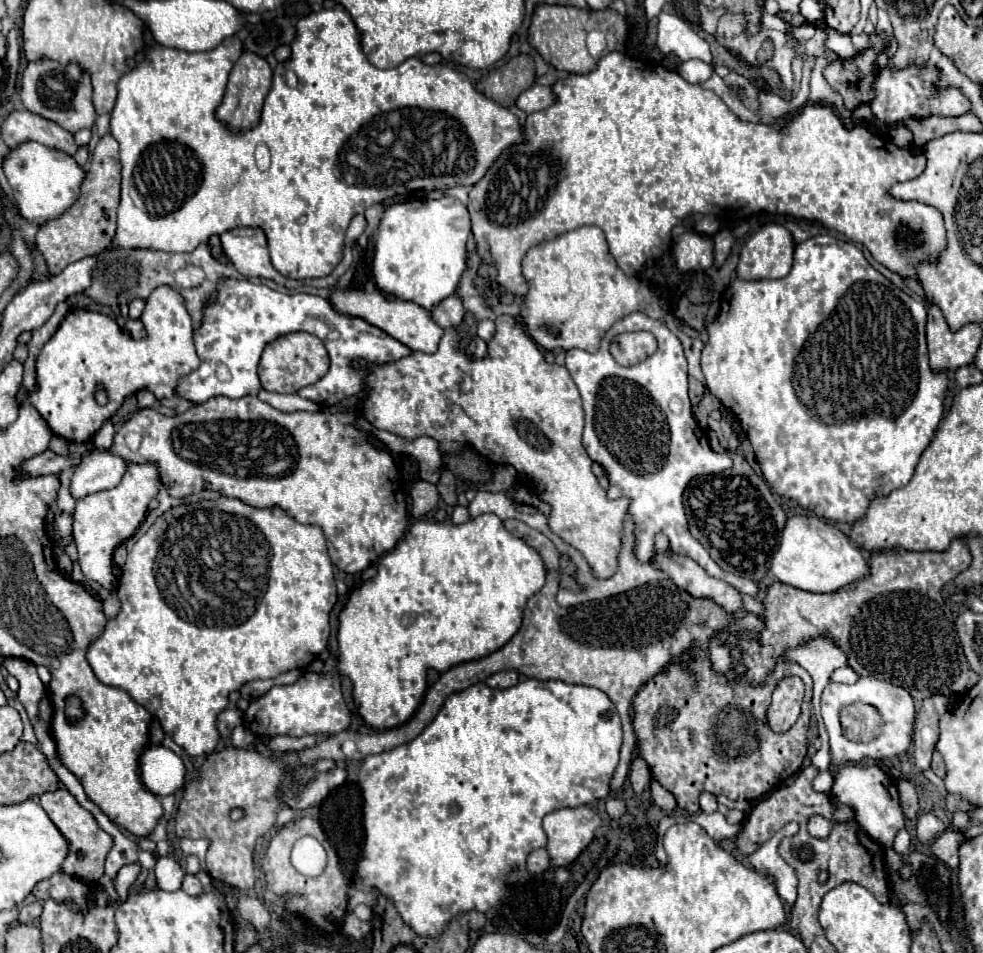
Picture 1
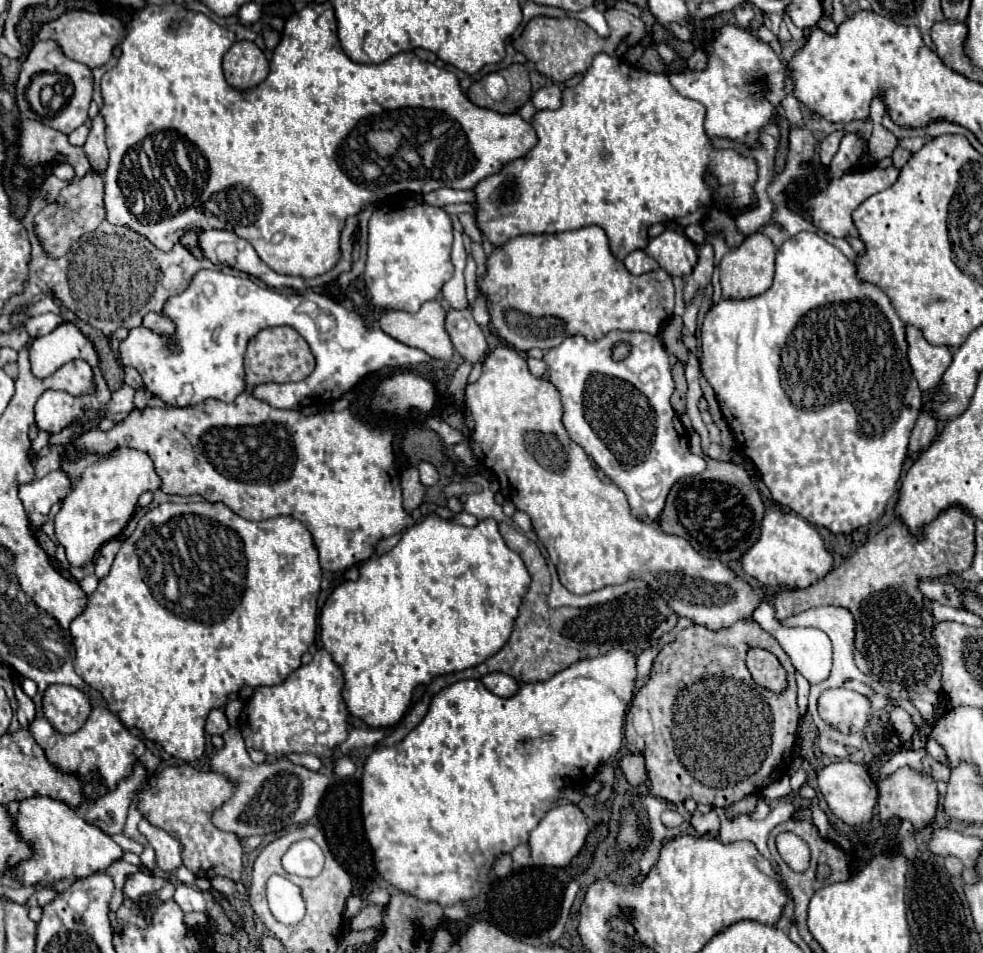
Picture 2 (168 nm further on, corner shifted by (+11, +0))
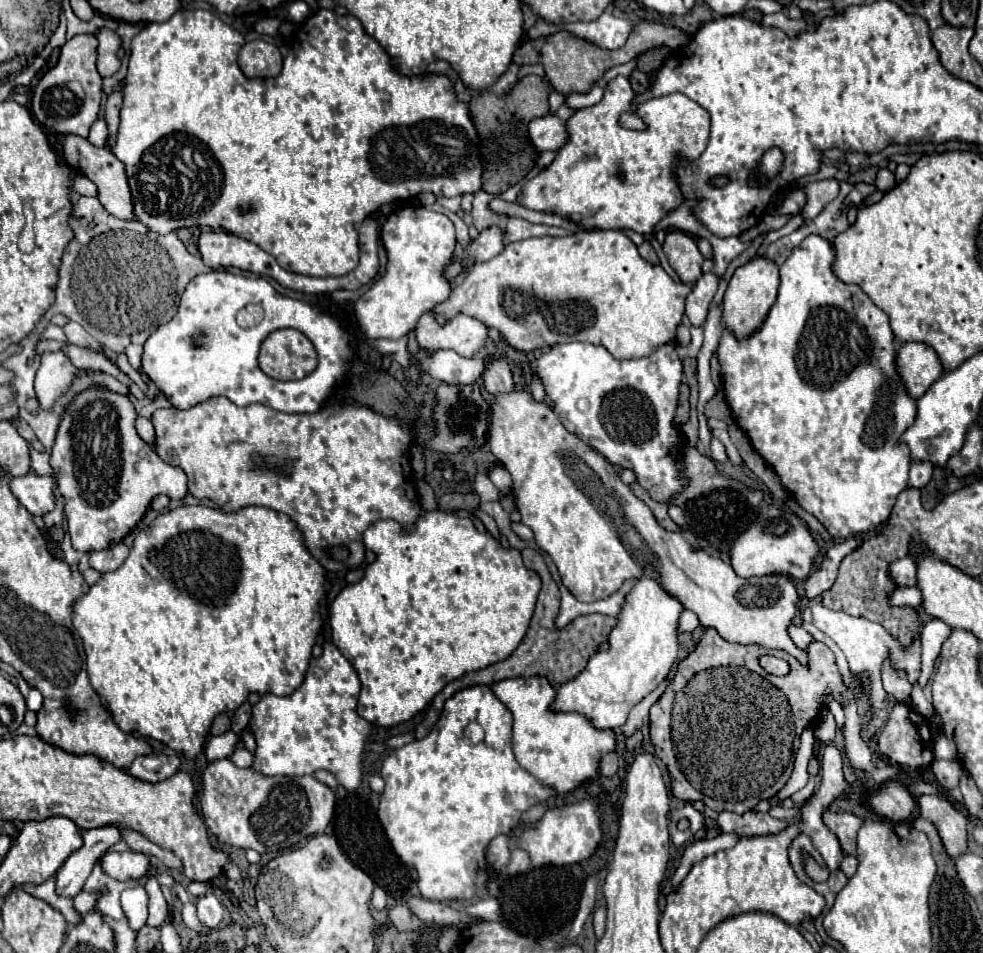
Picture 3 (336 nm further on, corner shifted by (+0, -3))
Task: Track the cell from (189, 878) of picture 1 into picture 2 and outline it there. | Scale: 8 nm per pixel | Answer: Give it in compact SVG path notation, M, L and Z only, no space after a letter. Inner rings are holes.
M179 884L175 890L175 902L183 912L205 912L205 898L195 886Z

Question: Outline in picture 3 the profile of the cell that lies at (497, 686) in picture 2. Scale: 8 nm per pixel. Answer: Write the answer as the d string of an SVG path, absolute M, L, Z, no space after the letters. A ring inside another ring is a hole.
M544 677L502 679L490 687L514 715L514 755L518 763L540 783L554 787L558 795L564 795L576 789L582 781L596 777L600 757L614 751L614 731L598 731L578 713L550 711L556 691Z

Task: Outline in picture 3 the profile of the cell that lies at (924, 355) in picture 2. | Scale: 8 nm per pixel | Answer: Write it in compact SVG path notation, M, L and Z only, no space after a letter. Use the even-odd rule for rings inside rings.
M918 341L902 343L898 351L898 369L908 393L916 399L920 399L928 391L928 385L938 381L944 373L936 351L930 345Z

